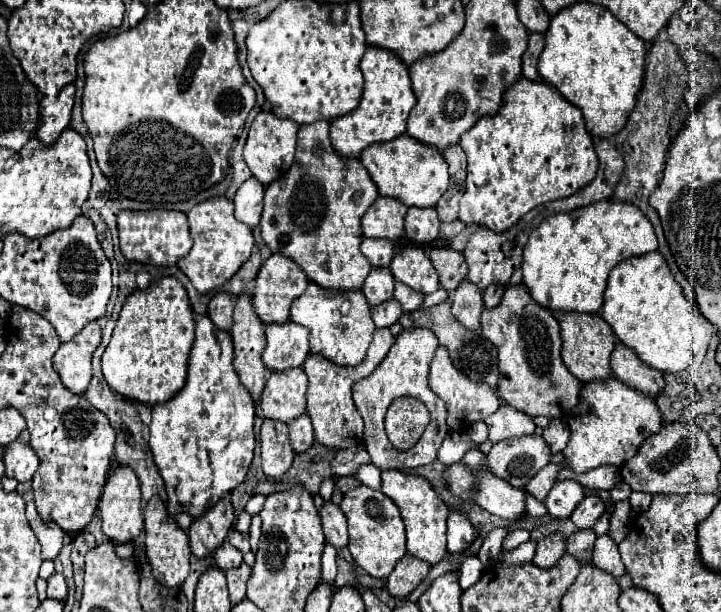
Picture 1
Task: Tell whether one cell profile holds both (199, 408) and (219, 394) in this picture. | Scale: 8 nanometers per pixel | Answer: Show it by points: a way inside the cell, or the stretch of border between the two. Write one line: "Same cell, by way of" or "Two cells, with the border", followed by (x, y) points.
Same cell, by way of (196, 409), (192, 415), (209, 424)

